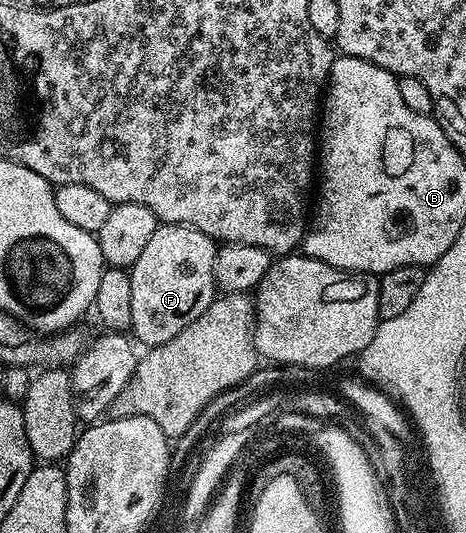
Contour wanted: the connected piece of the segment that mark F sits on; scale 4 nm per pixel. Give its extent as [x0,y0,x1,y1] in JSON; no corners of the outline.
[129,224,219,348]

